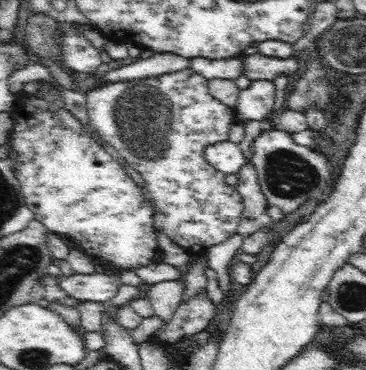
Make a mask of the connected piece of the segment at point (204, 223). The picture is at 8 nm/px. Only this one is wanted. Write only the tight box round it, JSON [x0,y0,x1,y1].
[84,68,243,260]

